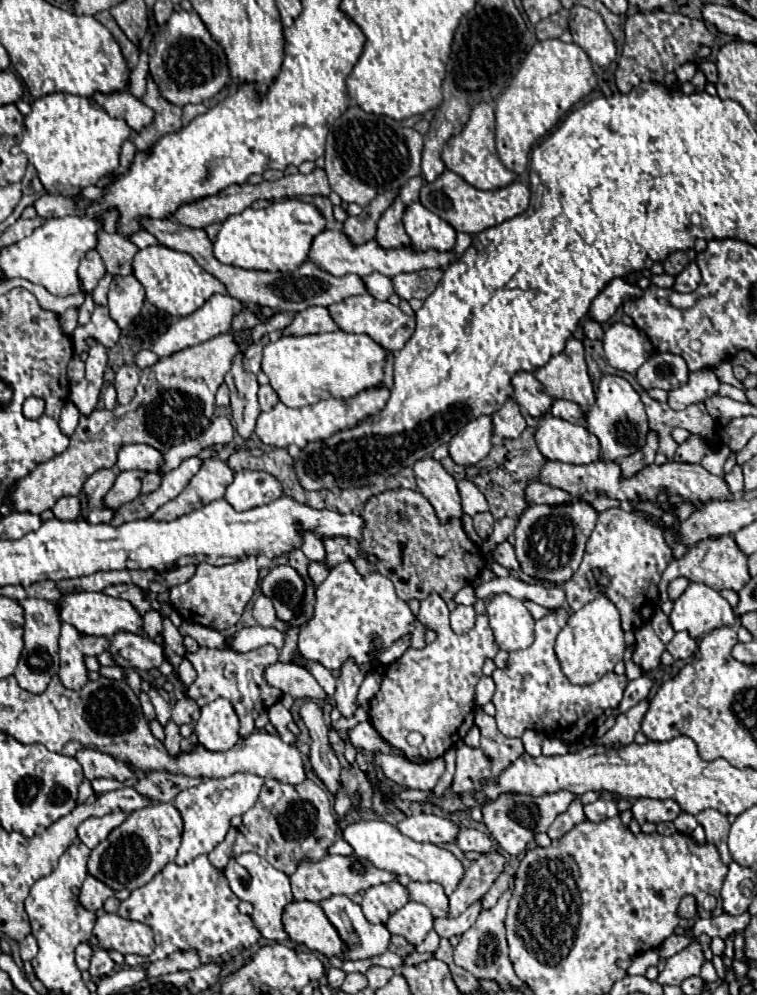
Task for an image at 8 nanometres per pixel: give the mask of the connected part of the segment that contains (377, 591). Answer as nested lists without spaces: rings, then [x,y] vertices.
[[[345,561],[331,569],[329,577],[319,585],[317,589],[317,605],[315,605],[315,615],[313,619],[301,629],[297,647],[305,659],[315,659],[327,669],[339,669],[347,657],[353,657],[359,665],[371,661],[377,657],[383,649],[387,649],[395,639],[399,639],[405,633],[413,631],[413,621],[415,615],[409,611],[407,603],[401,603],[393,591],[393,583],[385,579],[383,575],[371,573],[367,577],[361,577],[357,569],[353,567],[351,561]]]

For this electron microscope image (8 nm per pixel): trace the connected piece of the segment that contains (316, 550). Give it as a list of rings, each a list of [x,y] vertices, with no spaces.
[[[301,531],[301,551],[311,559],[311,561],[323,561],[325,559],[325,547],[319,537],[315,537],[311,531]]]

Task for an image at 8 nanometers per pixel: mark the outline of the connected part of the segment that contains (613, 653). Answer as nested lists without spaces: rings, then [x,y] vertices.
[[[605,597],[595,599],[579,611],[571,613],[567,625],[559,631],[555,643],[555,655],[561,663],[561,671],[573,685],[589,685],[599,681],[605,673],[613,671],[615,663],[623,659],[623,653],[625,641],[621,631],[621,619],[613,603],[609,603],[609,599]]]

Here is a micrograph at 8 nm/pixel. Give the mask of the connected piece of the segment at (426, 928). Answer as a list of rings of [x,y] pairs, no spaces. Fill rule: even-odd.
[[[407,901],[401,909],[391,913],[385,925],[391,935],[403,935],[413,945],[419,945],[425,935],[433,929],[433,915],[423,903]]]

